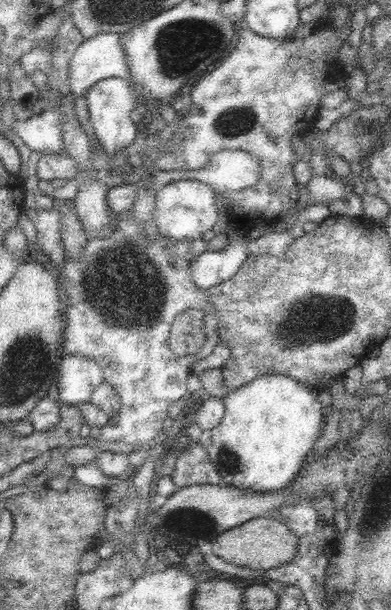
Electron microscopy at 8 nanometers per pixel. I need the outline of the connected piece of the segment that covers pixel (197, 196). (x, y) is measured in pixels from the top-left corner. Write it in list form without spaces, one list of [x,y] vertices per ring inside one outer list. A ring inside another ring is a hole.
[[[195,179],[179,180],[163,186],[156,194],[154,221],[157,232],[172,240],[194,241],[212,230],[217,222],[217,203],[214,191]]]

